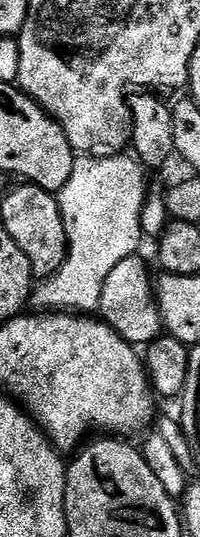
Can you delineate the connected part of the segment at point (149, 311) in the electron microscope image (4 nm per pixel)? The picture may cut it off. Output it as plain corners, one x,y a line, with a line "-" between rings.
139,255
131,256
118,262
118,266
110,270
110,278
106,278
106,286
102,286
102,298
98,309
104,323
109,324
127,344
133,346
147,346
162,335
154,276
148,273
147,266
140,259

